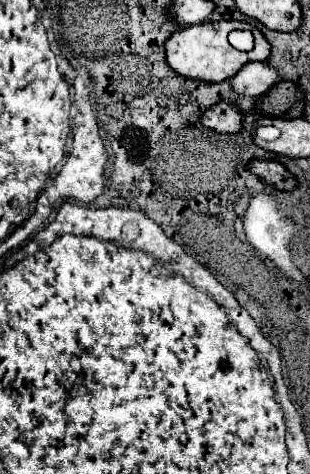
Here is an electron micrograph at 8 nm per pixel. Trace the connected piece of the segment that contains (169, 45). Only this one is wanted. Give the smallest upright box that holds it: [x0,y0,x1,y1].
[164,20,270,82]

